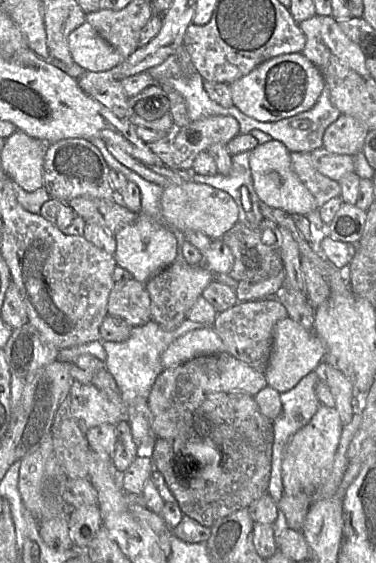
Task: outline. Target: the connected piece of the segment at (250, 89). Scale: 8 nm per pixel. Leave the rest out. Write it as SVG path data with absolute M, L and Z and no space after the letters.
M302 53L271 58L249 74L229 84L234 105L245 115L259 121L279 121L309 110L317 102L325 81L319 69Z

